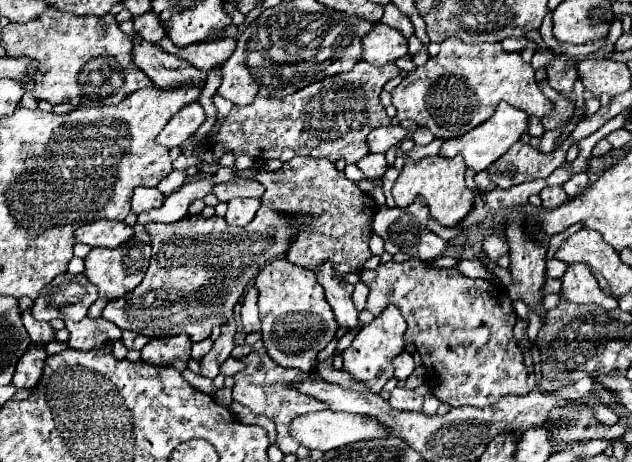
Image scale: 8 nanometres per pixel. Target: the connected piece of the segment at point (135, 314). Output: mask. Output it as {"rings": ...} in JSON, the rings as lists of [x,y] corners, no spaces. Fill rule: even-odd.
{"rings":[[[264,205],[246,227],[226,225],[222,217],[204,219],[200,215],[186,215],[176,223],[148,223],[152,256],[146,277],[132,293],[108,301],[102,317],[122,331],[130,329],[148,337],[188,333],[192,341],[202,341],[210,337],[214,325],[232,317],[234,305],[248,283],[254,283],[260,267],[284,255],[292,235],[298,235],[304,223],[298,215],[280,215]]]}

